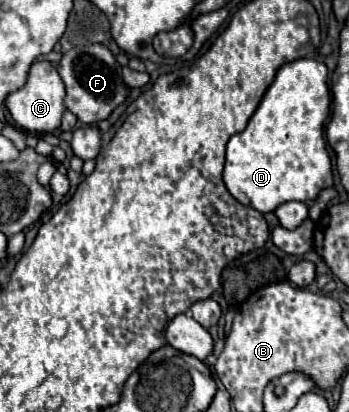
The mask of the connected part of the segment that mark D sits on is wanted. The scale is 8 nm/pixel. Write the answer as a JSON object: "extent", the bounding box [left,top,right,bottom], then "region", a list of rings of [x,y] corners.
{"extent":[223,57,333,213],"region":[[[307,57],[285,63],[265,91],[249,125],[227,143],[223,181],[229,193],[247,207],[271,213],[287,201],[313,203],[323,189],[333,187],[331,157],[323,139],[329,105],[325,63]]]}

